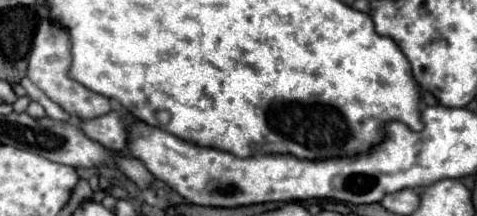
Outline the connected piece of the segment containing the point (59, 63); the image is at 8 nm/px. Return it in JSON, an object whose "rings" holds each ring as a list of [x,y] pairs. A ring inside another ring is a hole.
{"rings":[[[42,19],[36,39],[34,39],[34,47],[30,53],[30,61],[28,61],[28,77],[52,99],[56,101],[62,109],[68,109],[68,113],[72,117],[80,117],[80,119],[94,119],[100,115],[110,113],[110,99],[94,93],[90,89],[86,89],[84,85],[80,85],[78,81],[68,77],[68,69],[70,69],[70,41],[68,35],[64,33],[64,29],[60,29],[56,23]]]}

